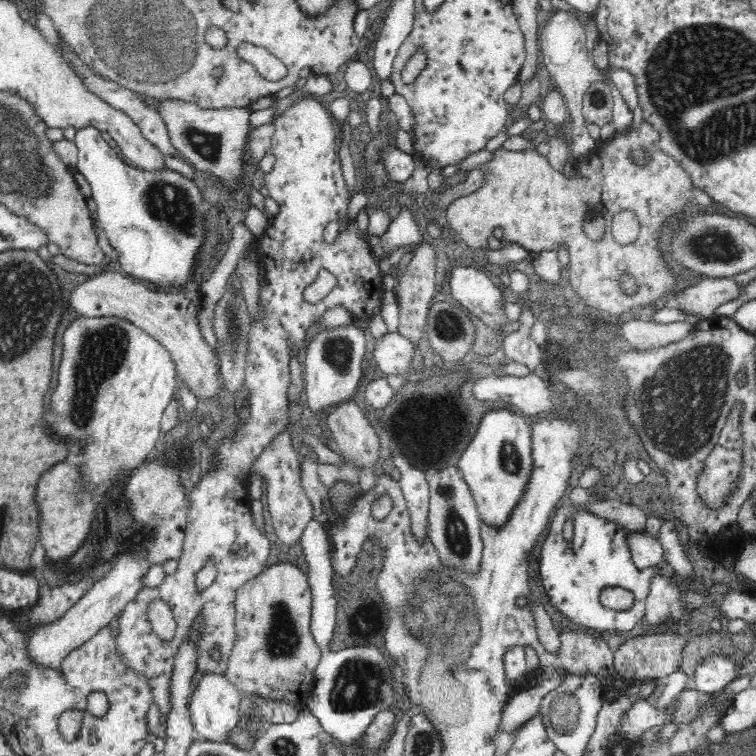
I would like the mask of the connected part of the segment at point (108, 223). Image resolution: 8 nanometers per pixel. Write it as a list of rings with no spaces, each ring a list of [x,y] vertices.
[[[94,126],[76,128],[74,143],[78,160],[74,166],[91,186],[97,204],[99,226],[119,257],[120,271],[146,280],[158,288],[182,288],[192,282],[198,250],[204,240],[203,194],[193,179],[171,169],[140,170],[124,163]]]

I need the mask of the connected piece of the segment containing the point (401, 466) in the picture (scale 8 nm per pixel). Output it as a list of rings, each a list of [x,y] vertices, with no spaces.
[[[400,454],[394,456],[394,464],[400,471],[399,484],[405,497],[412,535],[420,547],[429,539],[429,482],[428,474],[410,465]]]

